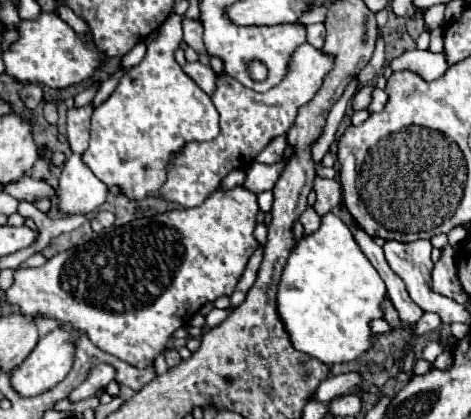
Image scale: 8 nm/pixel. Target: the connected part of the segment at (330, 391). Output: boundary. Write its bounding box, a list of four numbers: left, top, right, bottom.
[309,373,361,403]

